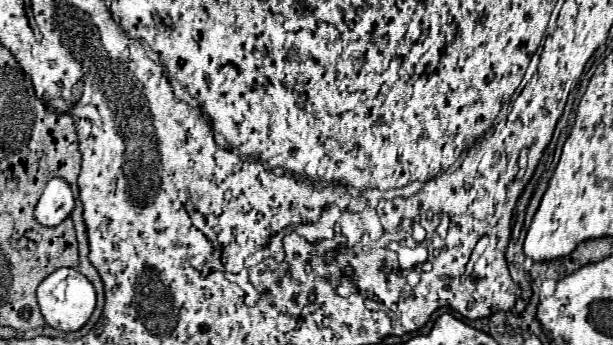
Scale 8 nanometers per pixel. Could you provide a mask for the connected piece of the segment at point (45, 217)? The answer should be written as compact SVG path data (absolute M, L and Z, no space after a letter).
M52 178L36 204L34 216L42 226L58 226L72 214L72 210L74 196L68 182L62 178Z

